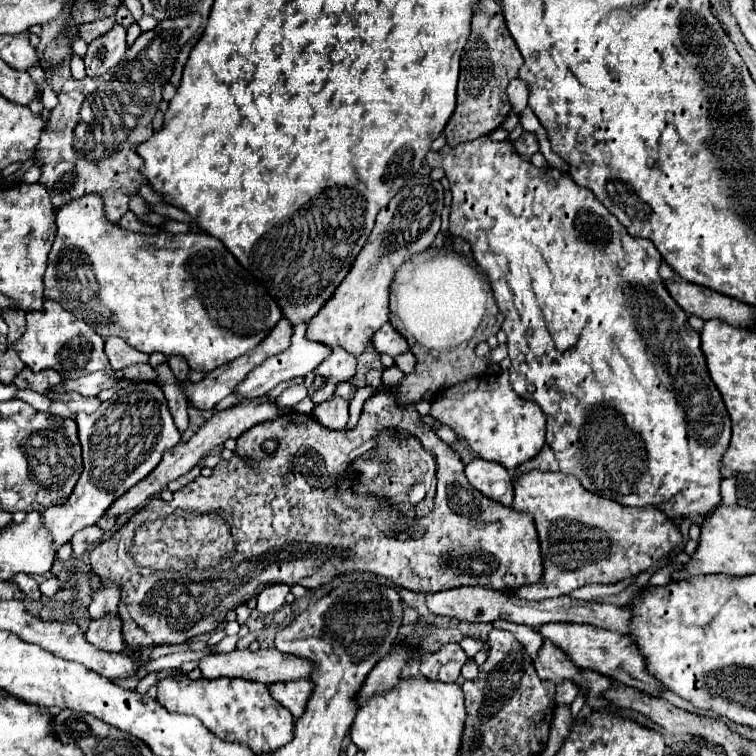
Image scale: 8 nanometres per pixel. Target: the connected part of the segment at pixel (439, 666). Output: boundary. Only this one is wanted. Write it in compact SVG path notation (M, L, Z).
M444 644L438 652L426 654L420 658L420 672L428 680L440 680L440 682L456 682L460 676L462 666L468 662L468 654L462 650L460 644Z

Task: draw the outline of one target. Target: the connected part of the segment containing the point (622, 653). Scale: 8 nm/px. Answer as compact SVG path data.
M560 622L560 624L540 626L538 632L542 634L542 638L550 640L560 650L564 650L568 654L568 658L572 658L572 662L584 670L588 670L588 668L596 670L600 674L606 674L606 676L622 682L622 684L644 690L646 694L652 694L652 696L660 696L664 692L664 686L646 672L646 664L644 664L638 648L634 644L634 640L626 634L600 630L592 624L572 624L572 622L570 624Z

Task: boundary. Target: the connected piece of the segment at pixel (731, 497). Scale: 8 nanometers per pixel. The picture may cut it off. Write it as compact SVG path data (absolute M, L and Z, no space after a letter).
M738 472L722 478L722 504L733 506L737 504L736 497L736 480Z

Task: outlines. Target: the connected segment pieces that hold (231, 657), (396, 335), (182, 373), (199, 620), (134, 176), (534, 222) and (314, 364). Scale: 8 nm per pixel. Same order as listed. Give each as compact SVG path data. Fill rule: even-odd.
M276 648L270 650L232 650L228 654L212 654L212 656L204 656L200 660L200 670L204 678L246 678L246 680L256 680L256 682L264 682L264 684L272 684L272 682L290 682L290 680L300 680L300 678L310 678L314 664L308 658L296 658L292 654L284 654Z
M386 322L380 330L376 330L376 334L374 334L374 346L376 346L378 352L386 352L392 358L398 358L400 354L404 354L404 352L410 350L408 340L390 322Z
M171 356L168 358L168 364L174 372L174 375L178 380L185 381L188 379L188 374L190 372L190 368L184 358L182 356Z
M394 390L374 392L364 402L358 424L344 430L330 430L310 414L286 410L278 418L260 422L258 426L246 430L238 438L236 454L238 456L232 460L220 460L214 466L212 476L198 476L188 486L174 492L172 502L154 498L148 504L152 514L176 514L176 510L192 510L196 514L200 514L200 510L216 510L216 514L230 512L228 518L232 518L232 534L240 532L240 546L236 546L236 558L232 558L232 562L228 562L226 566L216 566L216 570L192 570L190 576L178 576L178 582L160 582L160 578L154 578L140 570L128 570L128 566L120 562L120 542L124 542L124 536L128 538L128 534L132 534L132 530L136 530L140 522L148 522L148 506L136 512L126 526L114 532L112 538L96 544L90 552L92 570L102 578L102 582L118 584L122 590L118 614L122 618L124 640L134 650L142 646L182 644L188 638L212 632L224 622L228 610L236 610L246 600L256 598L264 588L272 586L274 582L284 582L290 586L302 584L312 590L332 582L340 574L372 572L412 592L440 592L458 586L488 586L492 590L508 590L508 586L524 586L540 580L540 544L534 528L534 518L482 496L464 476L464 464L460 462L460 456L446 442L442 442L430 426L420 422L420 414L416 412L414 404L408 404L406 408L398 406ZM380 428L404 428L436 456L438 492L430 516L408 520L408 516L396 508L380 508L376 500L356 498L350 484L340 482L338 468L348 460L350 450L360 446L364 440L376 438ZM266 440L278 442L278 448L272 454L264 450ZM240 456L254 458L256 464L248 466L240 460Z
M200 14L166 20L164 24L160 24L158 28L154 28L150 32L142 32L138 36L138 40L126 50L120 64L116 68L112 68L110 72L96 76L96 78L86 76L82 80L76 80L76 78L66 80L66 84L58 96L60 102L50 112L50 120L48 120L46 128L42 130L40 142L34 150L34 158L42 164L40 166L42 174L40 174L38 182L44 184L44 188L48 190L50 202L54 208L68 204L80 196L98 192L104 198L104 206L106 206L108 218L112 222L120 220L130 210L128 208L130 198L138 194L138 188L142 184L148 184L148 180L140 172L144 160L136 154L136 148L140 146L140 142L152 138L152 134L154 134L152 118L158 112L158 104L162 102L162 88L164 88L164 84L170 82L180 48L192 38L192 34L198 30L198 26L200 26ZM166 24L172 24L172 32L168 32L168 34L164 30Z
M488 136L484 138L476 138L476 140L470 140L470 142L462 142L458 146L444 146L442 150L438 152L428 152L426 154L426 160L428 160L428 166L432 168L442 168L446 172L446 178L450 180L450 190L452 190L452 206L450 206L450 234L452 236L458 236L466 242L470 242L472 246L472 254L474 254L474 260L478 262L478 266L486 272L488 280L490 280L490 286L492 286L492 292L494 292L494 298L496 298L496 304L498 304L498 310L500 314L504 316L504 322L502 322L502 330L506 332L508 336L508 356L512 360L512 366L510 366L510 386L512 390L520 396L520 398L526 398L526 400L532 400L536 402L542 412L546 414L548 418L548 432L546 432L546 444L554 450L558 462L560 462L560 472L568 474L568 476L574 476L582 482L582 486L592 492L592 494L598 494L598 496L604 496L608 500L614 500L618 504L624 504L624 506L658 506L664 514L668 514L668 518L676 518L676 516L690 516L690 514L708 514L712 508L716 508L720 504L720 460L728 448L728 442L730 442L730 416L728 416L728 410L722 402L722 396L716 388L716 384L712 382L710 374L708 374L708 366L706 366L706 356L702 352L702 346L700 346L700 332L698 330L692 330L690 324L688 324L688 314L684 314L684 310L678 306L678 302L670 296L664 280L660 278L658 274L658 268L662 264L662 258L660 258L660 252L656 250L656 246L646 240L646 238L634 238L628 234L628 230L624 230L624 226L620 226L620 222L616 220L614 214L610 214L608 208L602 206L602 202L598 202L594 198L594 194L590 190L584 190L580 186L576 186L576 182L572 180L570 174L566 172L560 172L556 168L536 168L532 166L528 160L524 160L520 154L516 154L516 150L512 148L510 142L492 142Z
M300 322L300 324L294 326L294 336L292 336L290 348L284 350L284 352L280 352L280 354L276 354L276 356L272 356L272 358L268 358L268 360L264 360L260 366L256 366L256 370L252 370L244 378L244 382L236 388L236 392L242 394L242 396L246 396L246 398L258 398L258 396L266 394L268 390L272 390L274 386L278 386L280 382L288 382L292 378L304 378L306 374L310 374L312 370L316 370L328 358L328 354L332 354L332 346L308 340L304 336L304 326Z

